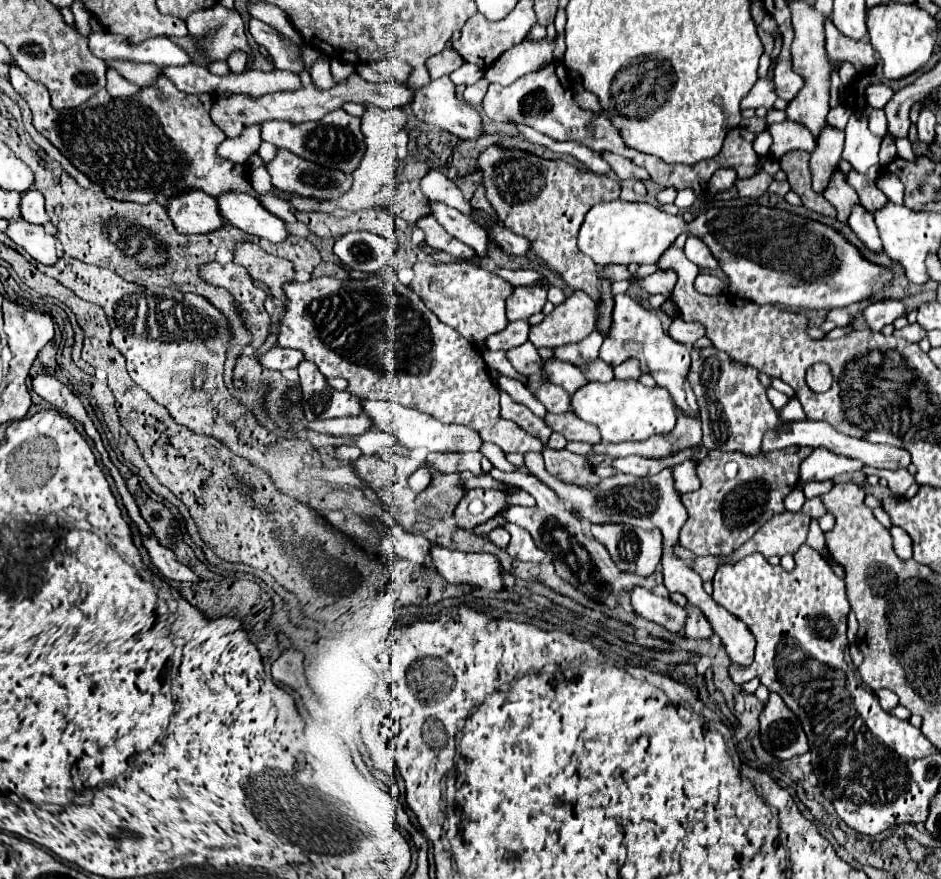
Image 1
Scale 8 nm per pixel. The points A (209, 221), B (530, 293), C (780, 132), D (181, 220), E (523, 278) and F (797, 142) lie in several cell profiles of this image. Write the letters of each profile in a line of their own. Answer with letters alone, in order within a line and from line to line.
A D
B
C F
E

